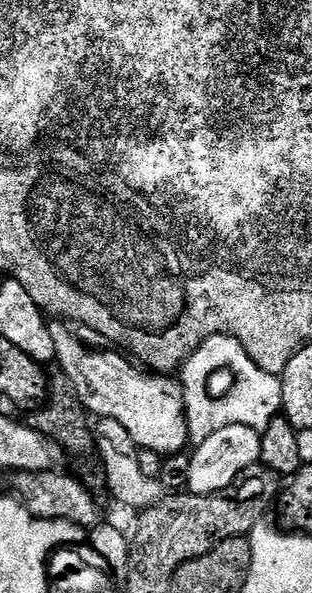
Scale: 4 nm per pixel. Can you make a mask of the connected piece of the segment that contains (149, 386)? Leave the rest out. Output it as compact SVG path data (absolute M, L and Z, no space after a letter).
M67 322L51 324L55 360L69 382L73 382L88 413L95 418L121 422L129 430L135 447L144 453L156 452L159 458L182 453L189 444L182 387L176 381L174 384L170 375L145 374L142 367L131 368L132 361L122 351L98 352L82 334L78 327Z

